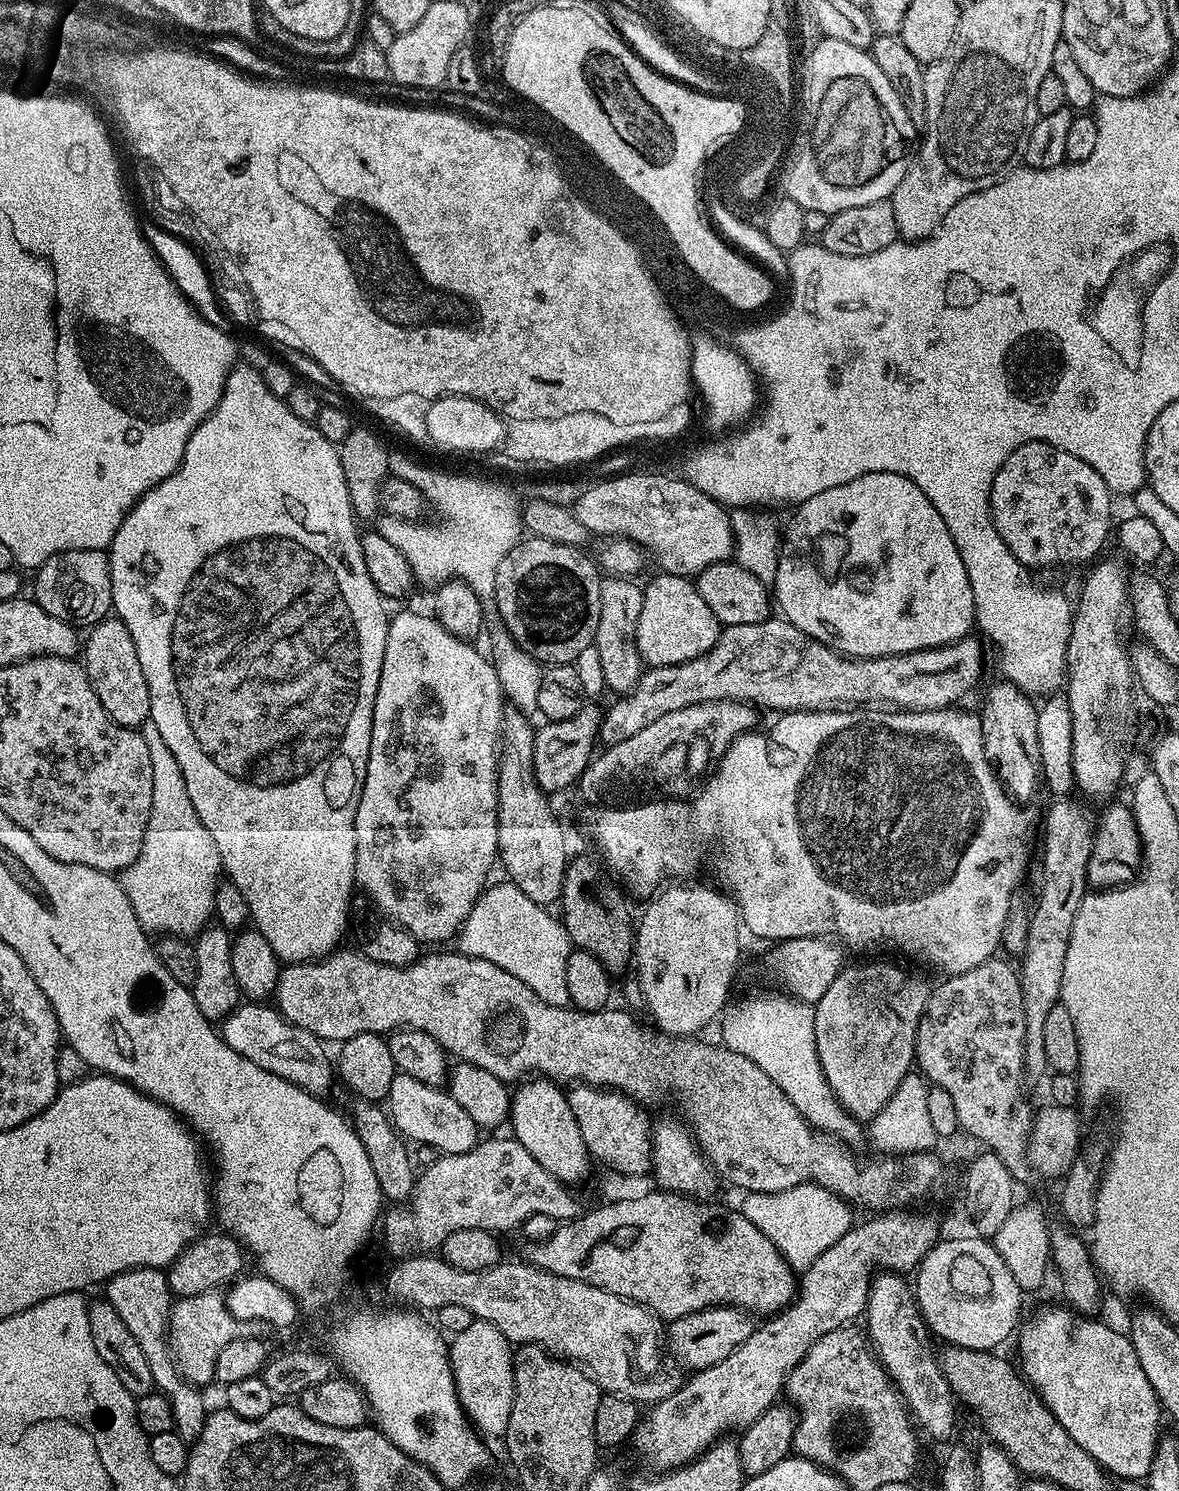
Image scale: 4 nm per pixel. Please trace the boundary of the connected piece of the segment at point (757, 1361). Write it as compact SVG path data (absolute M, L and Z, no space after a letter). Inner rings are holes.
M893 1210L883 1214L873 1215L872 1220L865 1224L857 1223L830 1246L824 1254L802 1272L798 1280L798 1295L793 1303L783 1311L769 1315L764 1325L757 1327L730 1354L730 1358L722 1358L722 1362L714 1362L714 1366L702 1368L690 1380L685 1379L670 1398L659 1400L643 1413L640 1424L632 1434L631 1447L636 1447L640 1456L648 1456L648 1460L656 1470L671 1470L683 1468L691 1464L701 1454L708 1451L721 1438L727 1437L728 1432L735 1433L752 1424L768 1408L777 1403L776 1400L785 1391L788 1375L798 1366L802 1358L814 1346L818 1338L830 1334L834 1330L851 1325L852 1320L860 1320L868 1307L868 1292L871 1290L873 1277L878 1270L891 1270L893 1273L907 1274L920 1267L922 1258L935 1246L940 1239L940 1225L937 1217L927 1216L920 1210Z

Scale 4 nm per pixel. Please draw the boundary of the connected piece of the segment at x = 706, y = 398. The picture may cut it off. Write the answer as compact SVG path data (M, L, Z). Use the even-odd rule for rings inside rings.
M710 335L696 338L692 345L692 381L702 422L712 436L720 436L741 425L758 404L755 372L733 347L720 344ZM700 402L700 404L699 404Z

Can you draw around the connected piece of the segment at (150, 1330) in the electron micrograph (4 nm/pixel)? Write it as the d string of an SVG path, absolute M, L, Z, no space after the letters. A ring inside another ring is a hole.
M131 1268L106 1282L106 1299L114 1310L118 1310L122 1322L130 1329L130 1334L138 1341L142 1354L146 1354L146 1366L150 1366L152 1383L168 1397L174 1410L174 1431L182 1439L195 1442L202 1434L202 1426L206 1419L204 1412L204 1396L199 1387L184 1379L184 1375L176 1369L172 1358L172 1348L168 1345L168 1326L172 1319L174 1297L168 1284L167 1271L158 1268Z

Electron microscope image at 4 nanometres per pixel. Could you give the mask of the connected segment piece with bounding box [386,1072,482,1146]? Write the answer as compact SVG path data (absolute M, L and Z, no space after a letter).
M402 1072L397 1074L390 1086L386 1111L396 1131L409 1141L416 1140L417 1145L475 1146L479 1144L482 1132L473 1120L467 1118L444 1120L444 1107L449 1107L449 1104L450 1097L447 1091L431 1088L426 1082L418 1082L418 1078L410 1078L410 1074Z

